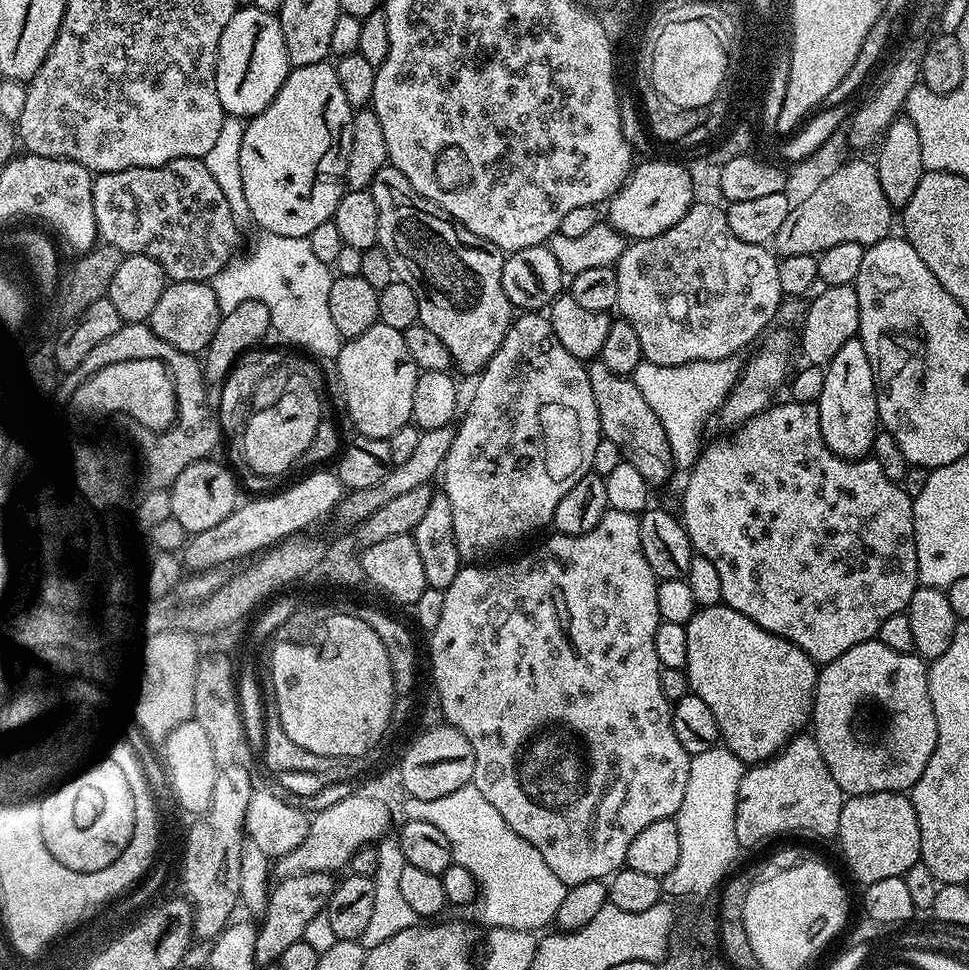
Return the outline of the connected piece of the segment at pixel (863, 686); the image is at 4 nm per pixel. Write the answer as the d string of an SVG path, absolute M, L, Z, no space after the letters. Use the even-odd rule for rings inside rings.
M879 638L846 650L846 654L819 669L810 728L834 782L845 794L907 793L922 778L922 770L926 770L926 762L930 762L930 754L934 754L938 742L938 722L930 702L925 661L912 652L890 650ZM864 696L876 696L876 700L884 700L892 708L892 756L864 756L860 744L852 740L852 732L848 732L852 728L852 708Z

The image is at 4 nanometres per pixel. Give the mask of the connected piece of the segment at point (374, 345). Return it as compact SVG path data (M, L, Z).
M378 322L366 334L351 337L341 347L338 361L346 388L346 416L362 435L384 442L411 421L418 369L406 350L403 332Z

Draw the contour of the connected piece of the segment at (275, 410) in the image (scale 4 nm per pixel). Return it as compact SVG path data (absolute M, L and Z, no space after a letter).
M289 375L284 393L269 408L261 412L253 411L249 415L242 441L244 460L260 476L280 476L292 463L295 465L318 430L322 419L320 396L304 376L307 375Z

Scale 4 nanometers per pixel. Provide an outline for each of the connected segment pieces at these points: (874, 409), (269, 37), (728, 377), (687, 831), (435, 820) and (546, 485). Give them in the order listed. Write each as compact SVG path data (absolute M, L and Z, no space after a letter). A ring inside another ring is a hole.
M859 338L846 342L838 354L824 368L825 381L819 398L820 429L826 446L834 454L848 460L867 457L878 431L878 402L876 401L876 383L870 358Z
M255 6L241 7L230 18L226 30L222 30L216 59L216 89L225 113L241 118L257 116L270 106L270 102L274 102L289 71L286 42L282 38L279 19Z
M695 360L678 366L658 366L642 362L634 373L642 398L650 405L650 410L658 414L662 430L666 430L666 442L670 442L672 463L677 469L691 469L702 448L700 431L711 416L715 417L724 399L736 385L738 368L732 360Z
M723 746L702 750L702 754L691 757L686 794L674 817L680 847L678 866L674 866L670 875L662 880L667 895L668 892L672 896L690 896L694 892L703 894L715 889L733 871L732 863L742 852L736 833L736 799L745 771L742 761Z
M467 784L462 790L454 790L454 794L446 794L446 798L433 800L405 799L404 816L409 820L430 822L430 826L438 826L446 839L450 841L450 850L455 864L470 870L478 885L478 909L488 928L513 928L535 933L536 928L551 925L558 914L558 906L562 906L562 898L566 898L568 888L546 866L542 854L526 842L482 798L475 784Z
M528 310L513 319L502 346L496 351L494 358L490 358L490 362L484 367L484 371L479 373L477 380L480 381L476 384L476 393L473 394L469 404L467 401L466 411L463 413L464 421L462 421L462 416L459 421L460 426L458 424L455 429L453 445L450 446L442 467L442 478L444 476L442 490L450 498L450 510L454 510L454 538L458 542L461 557L464 558L484 556L488 548L500 548L503 544L512 544L515 540L520 540L523 536L538 531L539 528L549 527L552 524L554 510L558 502L562 502L566 490L570 490L570 486L574 486L578 478L592 471L594 450L598 450L598 442L602 439L598 410L594 406L594 394L590 394L588 369L581 361L574 358L574 354L570 354L570 350L566 350L566 346L562 346L562 342L558 342L547 315L539 311Z

